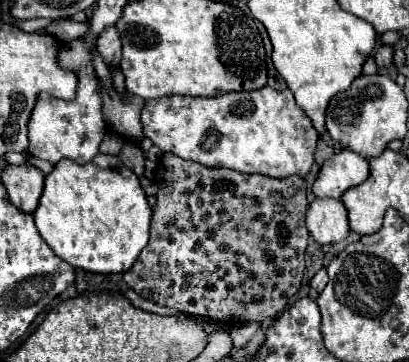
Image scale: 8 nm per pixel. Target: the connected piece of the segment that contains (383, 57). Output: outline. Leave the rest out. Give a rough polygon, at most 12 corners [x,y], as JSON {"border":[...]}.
{"border":[[381,46],[375,52],[377,68],[391,66],[393,48]]}

